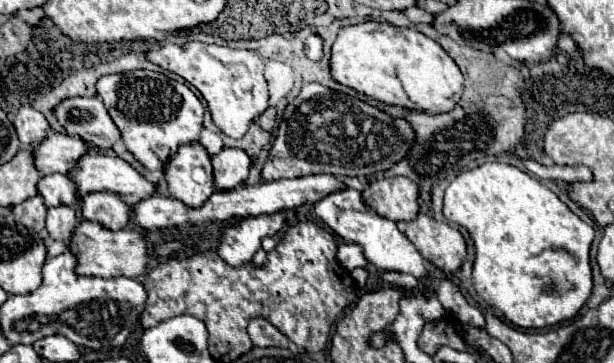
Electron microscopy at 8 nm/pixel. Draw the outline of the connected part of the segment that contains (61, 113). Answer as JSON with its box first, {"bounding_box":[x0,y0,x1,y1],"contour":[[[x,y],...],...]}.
{"bounding_box":[55,98,121,150],"contour":[[[67,98],[55,108],[57,120],[71,136],[81,136],[101,150],[111,148],[121,132],[111,120],[101,98]]]}

